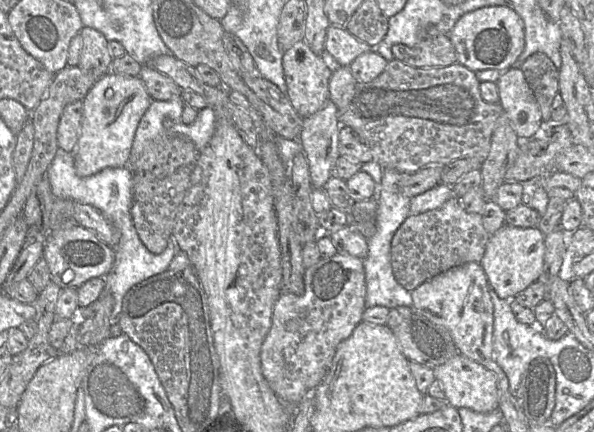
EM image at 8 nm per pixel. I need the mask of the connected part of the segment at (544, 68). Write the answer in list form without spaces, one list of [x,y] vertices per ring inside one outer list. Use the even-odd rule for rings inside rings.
[[[539,51],[528,56],[520,69],[537,100],[543,121],[552,122],[551,104],[559,93],[558,69],[545,53]]]

